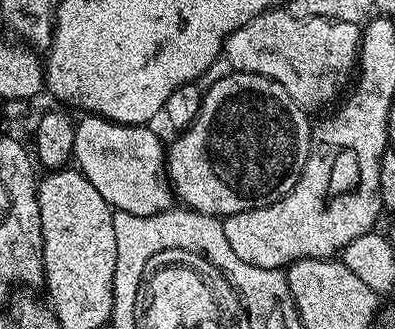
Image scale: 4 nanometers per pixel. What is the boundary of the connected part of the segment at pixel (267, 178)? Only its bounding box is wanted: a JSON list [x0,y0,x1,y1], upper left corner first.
[166,71,311,217]

